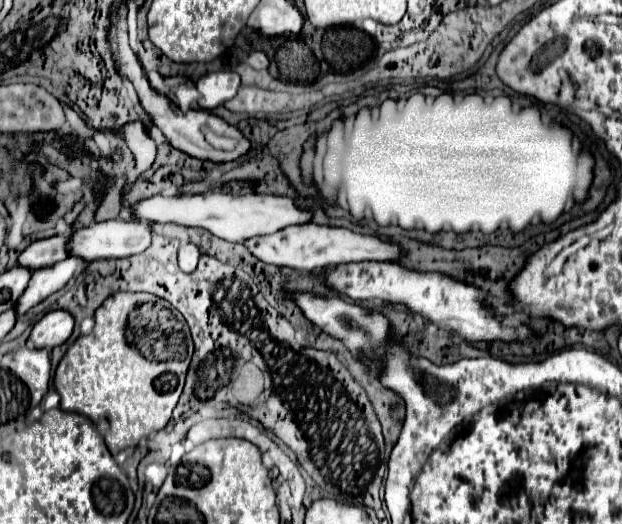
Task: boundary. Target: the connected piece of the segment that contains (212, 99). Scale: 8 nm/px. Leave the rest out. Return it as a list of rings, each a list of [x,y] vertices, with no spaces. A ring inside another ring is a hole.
[[[207,72],[197,80],[199,90],[199,106],[205,110],[213,110],[219,104],[231,100],[239,90],[239,74],[237,72]]]

